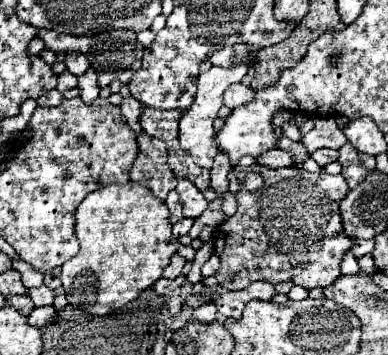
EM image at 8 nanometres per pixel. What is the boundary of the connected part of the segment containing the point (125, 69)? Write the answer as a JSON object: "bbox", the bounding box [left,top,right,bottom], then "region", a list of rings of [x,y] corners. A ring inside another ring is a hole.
{"bbox":[36,30,144,88],"region":[[[38,30],[36,38],[44,40],[46,48],[52,52],[68,52],[68,50],[78,50],[82,54],[86,54],[86,58],[90,60],[90,66],[94,68],[94,72],[98,74],[98,82],[100,88],[108,86],[112,80],[120,80],[122,84],[126,84],[130,80],[130,76],[140,68],[142,64],[142,52],[144,46],[138,42],[136,34],[132,34],[130,30],[118,30],[118,32],[106,32],[106,34],[98,34],[98,36],[88,36],[88,38],[74,38],[70,34],[56,34],[52,30]]]}

